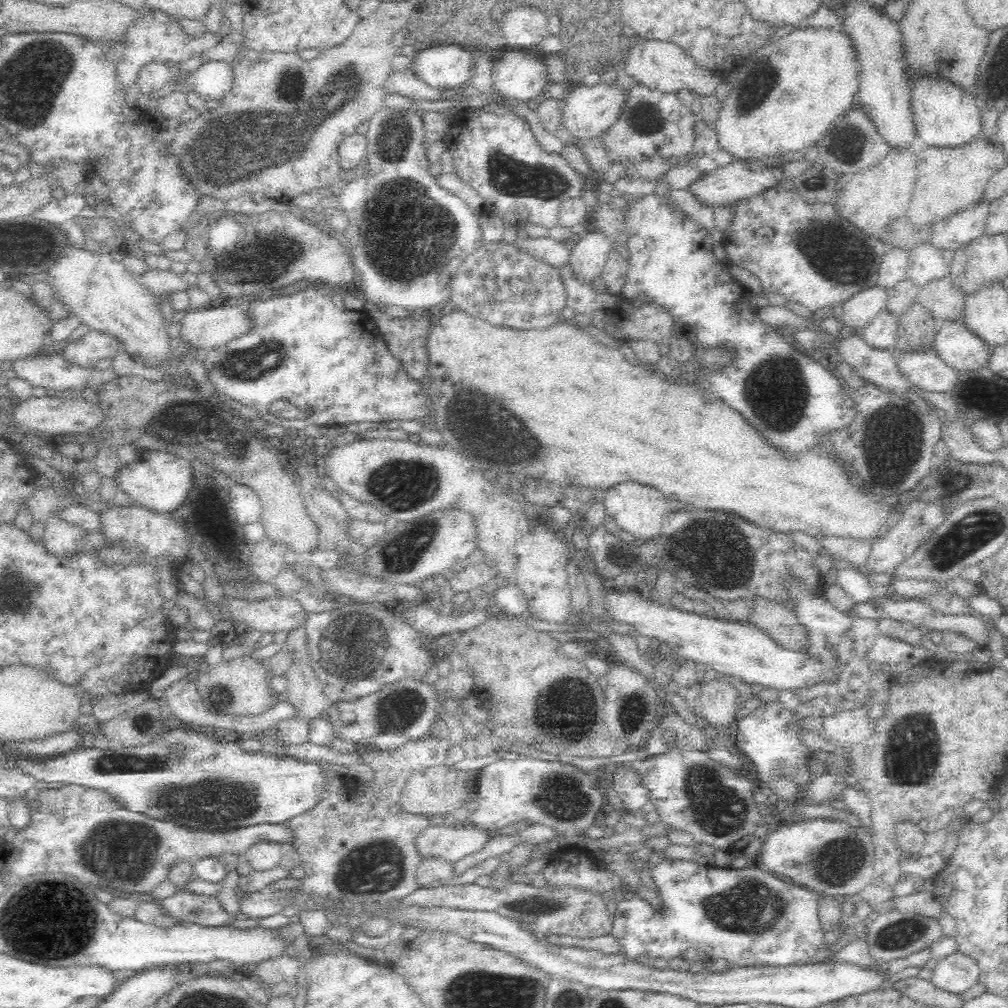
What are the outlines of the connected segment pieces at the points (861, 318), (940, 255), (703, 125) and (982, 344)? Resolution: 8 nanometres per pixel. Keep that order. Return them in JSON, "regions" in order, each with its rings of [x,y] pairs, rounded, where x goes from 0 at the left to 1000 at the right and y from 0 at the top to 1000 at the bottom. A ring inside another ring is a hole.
{"regions":[[[[873,282],[855,286],[831,305],[830,315],[837,327],[854,328],[871,310],[879,307],[880,287]]],[[[915,240],[901,248],[901,274],[913,284],[927,276],[940,274],[944,254],[946,254],[946,248],[931,246],[923,240]]],[[[703,117],[690,124],[690,140],[687,149],[687,162],[694,173],[704,172],[723,163],[729,155],[718,148]]],[[[933,318],[926,345],[933,355],[950,367],[968,367],[980,361],[985,342],[968,333],[957,318]]]]}

